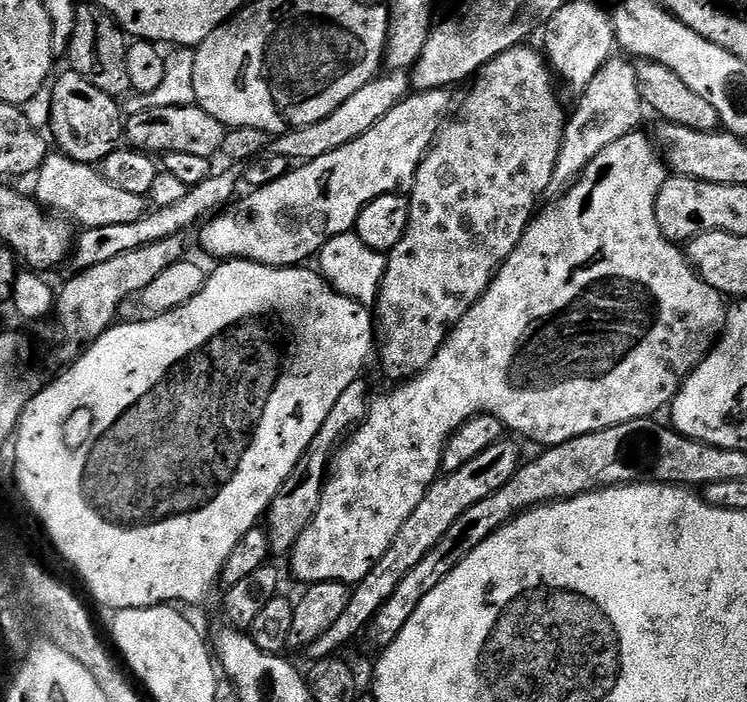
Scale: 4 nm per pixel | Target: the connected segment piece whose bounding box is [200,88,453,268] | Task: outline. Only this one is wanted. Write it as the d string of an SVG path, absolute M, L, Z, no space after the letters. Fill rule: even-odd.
M442 88L433 92L410 94L398 106L394 106L394 110L390 110L390 114L382 118L382 122L370 126L370 130L366 130L362 138L354 138L354 142L346 142L346 146L330 150L330 154L322 154L322 158L314 158L293 167L282 178L249 191L249 196L241 195L231 207L213 215L207 221L209 224L200 232L201 246L210 255L217 256L215 259L220 262L252 260L256 264L265 264L271 268L291 268L303 265L311 256L313 259L321 246L330 242L330 238L355 229L356 219L364 205L374 198L385 196L387 192L403 189L403 184L405 187L416 175L421 160L436 141L436 135L440 133L453 107L448 95Z

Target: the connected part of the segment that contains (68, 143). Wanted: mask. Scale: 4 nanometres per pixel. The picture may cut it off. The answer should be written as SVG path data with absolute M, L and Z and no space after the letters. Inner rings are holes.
M64 70L64 73L61 74L60 77L57 75L55 77L54 83L51 85L52 88L52 109L48 112L48 124L50 127L52 127L52 136L51 139L54 141L56 139L56 144L61 153L63 155L69 156L71 160L77 160L78 162L82 162L83 164L91 164L93 166L99 165L101 160L104 160L106 158L106 154L110 154L118 145L121 143L122 140L122 115L120 106L117 100L117 97L115 96L107 96L106 94L102 94L102 90L98 90L98 86L90 86L90 82L86 82L86 78L82 78L78 73L73 72L71 70Z

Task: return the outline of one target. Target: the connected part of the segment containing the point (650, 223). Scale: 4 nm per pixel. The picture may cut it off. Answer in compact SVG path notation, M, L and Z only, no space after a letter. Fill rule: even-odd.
M637 130L618 138L618 142L610 142L606 150L600 154L580 175L580 179L563 193L544 213L533 215L532 222L522 234L518 246L508 259L500 265L492 285L480 296L479 302L467 312L456 327L448 333L444 344L434 354L430 363L424 366L421 372L399 383L393 392L384 392L380 397L373 399L368 405L364 419L352 429L350 435L337 449L330 466L328 478L322 490L322 502L318 502L318 514L302 530L298 542L294 542L290 553L292 559L292 572L301 580L301 585L307 586L318 582L338 582L355 586L359 584L370 570L386 554L390 542L398 538L398 530L402 530L402 522L414 514L418 502L426 494L426 490L438 478L440 472L440 459L448 439L471 416L493 416L504 424L505 429L517 432L517 437L525 436L539 446L561 444L570 438L578 438L582 434L597 432L610 426L618 426L622 422L643 420L655 417L660 407L671 405L672 399L692 373L692 369L699 366L704 357L713 347L714 341L719 337L726 319L726 300L718 290L710 287L695 268L688 263L687 255L671 240L667 240L658 230L656 217L656 199L658 190L662 190L665 180L670 172L666 167L657 145L651 135L643 136L643 131Z

